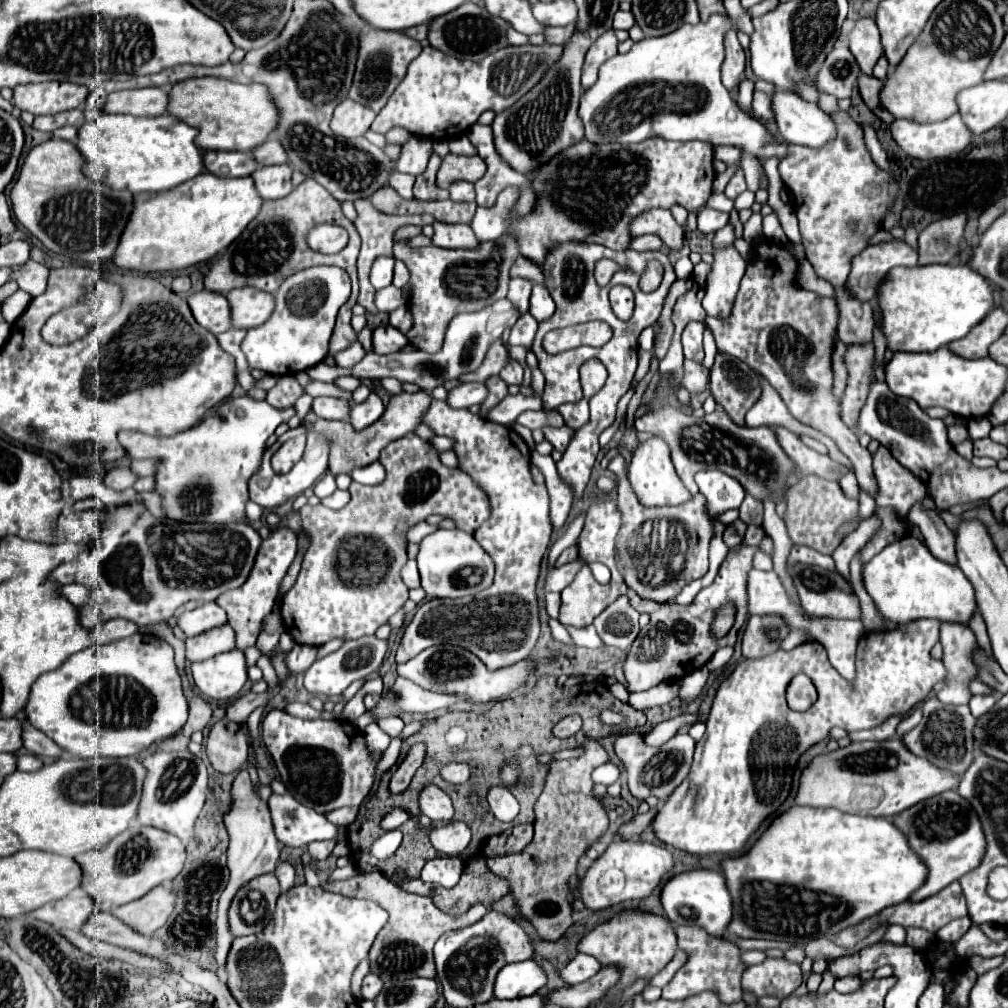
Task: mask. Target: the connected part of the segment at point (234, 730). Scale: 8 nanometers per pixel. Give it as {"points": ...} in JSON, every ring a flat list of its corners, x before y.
{"points":[[222,718,212,726,206,740,206,754,214,770,222,774,240,770,246,764,248,752,248,738,238,722]]}

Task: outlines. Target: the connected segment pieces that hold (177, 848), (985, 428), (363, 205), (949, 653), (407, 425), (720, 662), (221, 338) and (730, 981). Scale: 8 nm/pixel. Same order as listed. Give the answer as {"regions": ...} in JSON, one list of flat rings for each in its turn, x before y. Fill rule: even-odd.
{"regions":[[[130,826,126,832,118,834,118,838,114,838,104,850,90,850,76,856,76,860,84,870,82,888,92,898,102,896,102,904,108,908,138,900,154,886,166,880,174,880,184,866,186,850,176,836,166,834,164,830,150,826],[140,842,146,844,146,850,140,846]],[[972,418,968,422,968,436,970,436,972,442,986,438,990,434,990,430,992,430,992,424,990,424,988,418]],[[362,200,362,202,354,202,356,210,358,210,358,218,354,222,360,238,362,238,362,250,360,250,360,256,358,256,358,280,360,280,360,294,358,294,358,304,364,306,370,314,378,314,376,306,374,306,375,288,372,286,369,280,370,266,372,262,378,258,378,256,390,256,390,244,394,242,394,234,398,228,402,226,424,226,424,224,430,224,428,218,424,216,420,222,416,222,416,216,388,216,388,214,378,214,378,210,374,210,370,206,370,200]],[[940,622,940,642,948,686,938,692,938,700,944,704,968,704,972,696,968,692,968,682,976,676,972,662,972,652,976,647,974,632,960,622]],[[418,390,414,394,408,394,408,392,394,394,390,398,382,418,378,422,374,422,374,426,368,426,362,432,354,432,348,422,340,422,340,420,338,422,326,422,326,420,320,420,312,412,304,418,302,426,310,428,310,430,322,430,322,432,330,434,330,440,334,442,334,446,330,450,330,470,332,470,332,474,348,474,354,468,362,468,362,466,368,466,368,464,376,462,380,452,390,442,394,442,394,440,398,440,398,438,402,438,406,434,412,434,422,424,422,418,424,418,424,414,430,408,430,402,432,402,432,396,428,392,424,392,424,390]],[[724,646,724,648,720,648,712,658,710,658,710,662,706,664,708,666,708,670,716,670,716,668,720,668,720,666,724,666,728,660,730,660,730,656,732,656,732,648,730,646]],[[230,328,230,330,226,330,226,332,216,336,220,348,224,352,228,352,236,360,236,368,238,370,246,370,248,368,246,366,246,358,244,358,244,354,240,350,240,342,242,342,244,336,246,336,246,330,242,330,242,328]],[[678,926,676,934,678,934,680,948,684,948,690,954,690,958,674,974,674,978,668,982,668,986,662,988,662,998,682,1000,682,998,688,998,690,994,698,994,702,990,714,990,714,992,720,992,724,1002,742,1000,740,976,746,966,740,962,738,946,728,940,722,940,722,938,706,938,706,934,702,934,702,930,686,930,686,926]]]}

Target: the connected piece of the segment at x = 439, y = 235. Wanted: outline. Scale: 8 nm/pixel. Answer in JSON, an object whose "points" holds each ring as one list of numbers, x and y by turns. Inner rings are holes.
{"points":[[436,222,436,232,432,236,432,244,440,248,468,248,474,250,478,246,478,238,474,236,468,224,444,224]]}

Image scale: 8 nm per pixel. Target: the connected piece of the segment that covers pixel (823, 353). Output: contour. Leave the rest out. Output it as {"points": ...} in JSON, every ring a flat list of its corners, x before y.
{"points":[[770,240,758,244,740,282,730,318,706,318,704,324,710,328,718,352,730,354,760,372,778,390,796,420,824,432,838,444,852,460,858,484,874,496,872,456,858,444,858,436,840,422,838,400,832,396,830,354,838,324,836,302,794,286,796,270,796,262,786,262,782,244]]}

